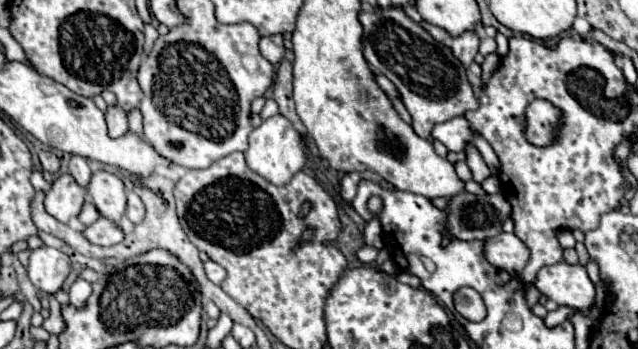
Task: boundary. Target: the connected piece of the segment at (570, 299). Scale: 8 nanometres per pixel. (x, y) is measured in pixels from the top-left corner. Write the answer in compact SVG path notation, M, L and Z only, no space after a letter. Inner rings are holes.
M566 261L540 269L536 287L542 295L558 305L572 305L580 311L588 311L596 301L594 283L584 265L570 265Z

